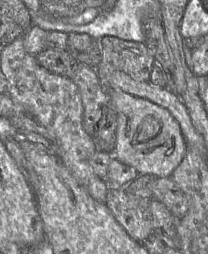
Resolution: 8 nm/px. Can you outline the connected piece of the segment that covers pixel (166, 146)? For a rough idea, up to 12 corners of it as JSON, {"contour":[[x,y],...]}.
{"contour":[[108,92],[113,157],[171,177],[188,149],[167,109]]}

